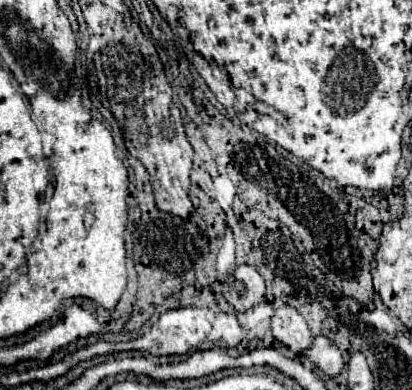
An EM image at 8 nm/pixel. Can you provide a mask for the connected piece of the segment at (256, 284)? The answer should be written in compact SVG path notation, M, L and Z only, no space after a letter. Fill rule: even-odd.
M239 265L233 275L229 275L223 295L235 311L245 311L249 307L255 307L265 297L265 281L259 275L259 271L251 265Z

